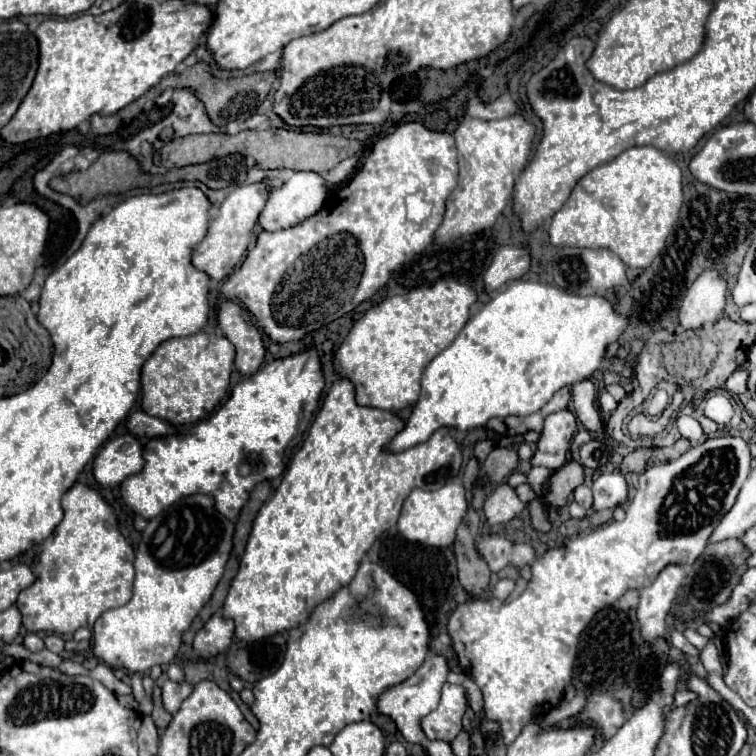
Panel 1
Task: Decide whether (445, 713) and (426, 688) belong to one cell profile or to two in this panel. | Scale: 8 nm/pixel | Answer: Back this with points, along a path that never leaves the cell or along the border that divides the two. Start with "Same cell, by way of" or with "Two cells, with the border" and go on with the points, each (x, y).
Two cells, with the border (429, 741), (422, 728), (421, 721), (424, 716), (436, 710), (441, 698), (443, 685), (447, 683)

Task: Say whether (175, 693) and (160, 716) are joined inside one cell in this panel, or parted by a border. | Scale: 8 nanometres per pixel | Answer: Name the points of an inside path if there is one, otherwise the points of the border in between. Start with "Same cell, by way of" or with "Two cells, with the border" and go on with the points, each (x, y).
Two cells, with the border (160, 684), (162, 704), (164, 705), (166, 712), (169, 712), (171, 715), (173, 715)

